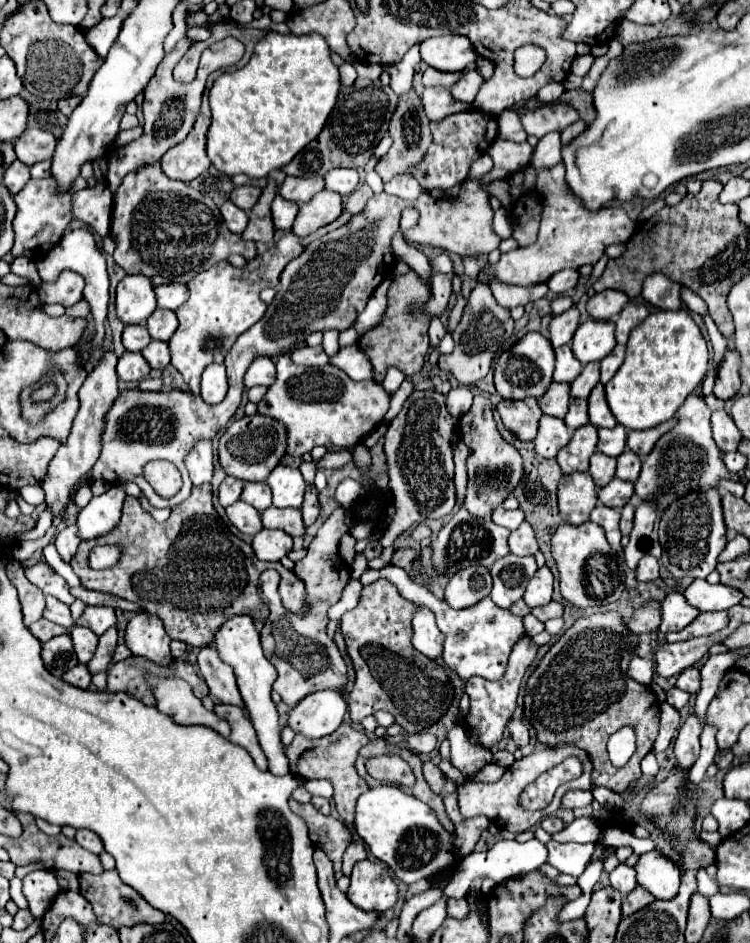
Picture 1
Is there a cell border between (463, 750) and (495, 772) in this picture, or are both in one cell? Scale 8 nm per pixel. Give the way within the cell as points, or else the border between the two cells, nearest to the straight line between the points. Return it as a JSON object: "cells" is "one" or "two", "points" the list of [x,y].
{"cells":"two","points":[[472,780],[472,776],[478,770],[481,770],[482,766],[487,766],[491,763],[494,763]]}

